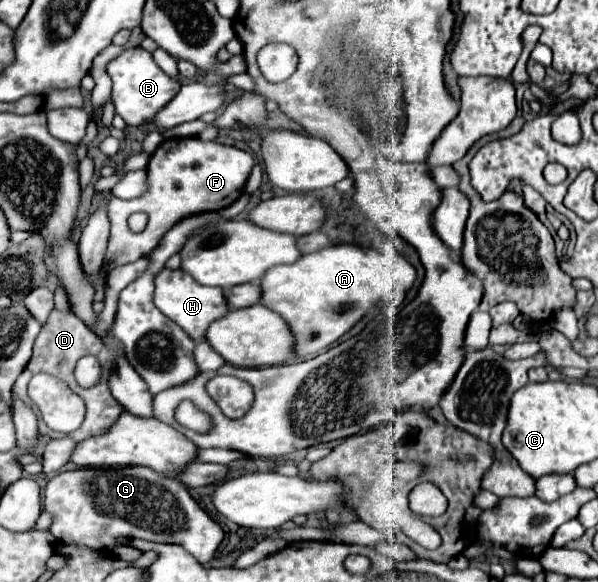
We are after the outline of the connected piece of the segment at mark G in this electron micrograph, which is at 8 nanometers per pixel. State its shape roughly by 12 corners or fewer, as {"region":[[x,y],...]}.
{"region":[[150,467],[72,469],[44,489],[58,543],[182,545],[222,527]]}

